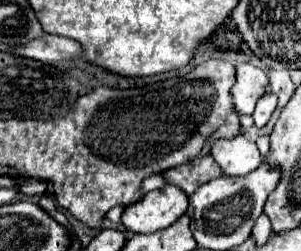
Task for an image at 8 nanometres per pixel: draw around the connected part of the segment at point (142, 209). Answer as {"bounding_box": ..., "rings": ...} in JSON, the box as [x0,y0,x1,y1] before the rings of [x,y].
{"bounding_box":[121,186,187,234],"rings":[[[165,186],[143,196],[143,200],[127,206],[121,224],[133,234],[151,234],[169,228],[187,210],[187,196],[175,186]]]}

